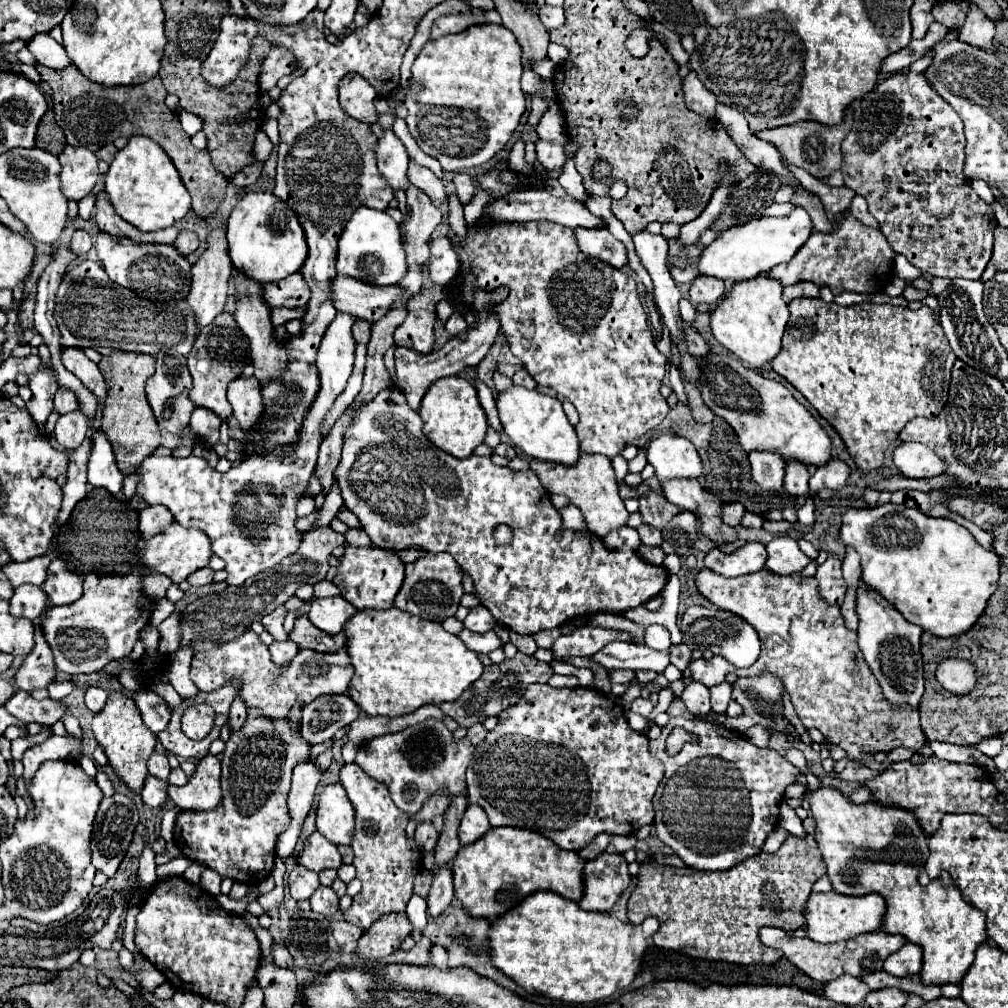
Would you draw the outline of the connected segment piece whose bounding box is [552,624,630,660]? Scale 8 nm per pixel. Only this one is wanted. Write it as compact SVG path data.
M580 626L576 628L572 634L568 636L560 636L552 648L552 654L558 660L566 660L568 656L592 656L596 654L600 648L604 648L608 642L614 640L630 640L630 636L626 632L618 632L618 630L606 630L606 628L598 628L598 626Z

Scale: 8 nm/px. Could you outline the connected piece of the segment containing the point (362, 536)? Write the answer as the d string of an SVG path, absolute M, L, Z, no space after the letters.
M350 528L346 532L346 542L352 546L372 546L370 536L362 528Z

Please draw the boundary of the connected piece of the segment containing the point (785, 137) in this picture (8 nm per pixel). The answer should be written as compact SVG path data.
M850 106L846 110L840 126L826 126L826 124L814 122L814 120L802 120L802 122L796 122L790 126L778 126L778 128L756 132L756 136L766 142L772 142L782 152L786 162L808 170L816 178L828 178L832 170L840 170L840 164L842 164L840 144L848 136L848 130L852 128L852 120L854 120L854 110Z

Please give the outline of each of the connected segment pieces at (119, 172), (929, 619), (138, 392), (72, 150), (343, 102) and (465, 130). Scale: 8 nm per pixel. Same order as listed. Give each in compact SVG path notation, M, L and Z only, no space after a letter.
M132 136L128 138L126 148L116 152L106 174L104 190L108 192L118 216L122 216L126 222L142 232L176 226L190 212L192 206L190 194L182 184L174 162L150 136Z
M892 502L882 506L848 508L842 516L838 542L860 554L862 580L868 588L886 598L908 622L922 626L934 636L956 636L968 632L998 586L1000 558L996 552L982 548L976 538L954 520L932 518L918 508L906 508Z
M85 348L83 351L90 360L98 364L108 386L108 396L102 406L100 424L104 426L112 442L120 472L124 476L132 474L140 466L140 462L146 460L160 446L160 428L156 424L152 408L148 406L144 392L146 380L154 374L156 358L150 354L136 354L136 352L112 352L110 356L102 356L93 348Z
M64 146L58 158L62 164L62 194L68 200L82 200L96 184L98 158L84 146Z
M346 74L340 80L340 106L356 120L368 124L378 122L378 112L374 110L376 96L376 90L360 74Z
M474 24L458 34L426 42L412 66L412 78L406 92L408 130L420 148L434 156L444 170L458 172L488 162L518 128L526 110L524 92L520 88L522 48L516 36L500 24Z

